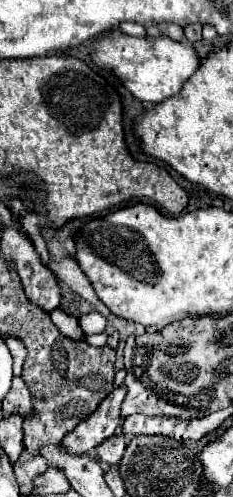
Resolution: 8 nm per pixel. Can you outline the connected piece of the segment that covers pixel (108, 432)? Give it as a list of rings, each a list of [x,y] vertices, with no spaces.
[[[125,385],[113,389],[105,397],[105,401],[97,407],[97,413],[81,421],[81,425],[77,425],[77,429],[73,429],[73,433],[69,433],[61,441],[65,443],[65,449],[69,449],[69,453],[77,453],[77,455],[89,453],[101,441],[115,435],[117,427],[121,425],[121,403],[123,403],[125,391],[127,391]]]

